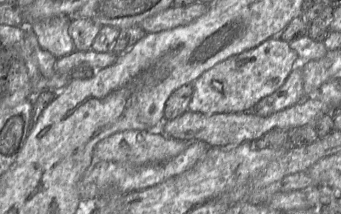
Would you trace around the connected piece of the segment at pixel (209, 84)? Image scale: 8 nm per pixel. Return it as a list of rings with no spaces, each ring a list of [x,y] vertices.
[[[279,37],[231,56],[200,75],[192,85],[187,111],[206,115],[249,112],[264,97],[280,88],[291,71],[299,66],[298,54]]]

